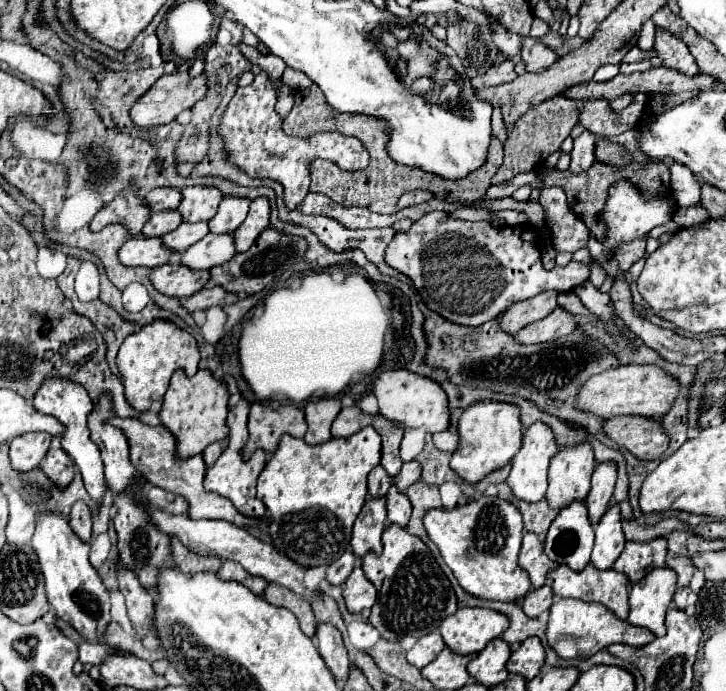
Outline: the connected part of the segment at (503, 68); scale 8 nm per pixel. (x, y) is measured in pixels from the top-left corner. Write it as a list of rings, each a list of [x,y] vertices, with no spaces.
[[[503,61],[499,65],[493,65],[483,75],[473,77],[473,87],[475,89],[483,89],[483,87],[495,87],[495,85],[509,83],[509,81],[513,81],[517,77],[513,67],[515,67],[513,61]]]

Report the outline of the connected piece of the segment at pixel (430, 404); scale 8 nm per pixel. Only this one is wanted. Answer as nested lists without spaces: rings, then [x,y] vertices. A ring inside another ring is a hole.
[[[407,369],[385,371],[371,383],[371,393],[377,397],[379,415],[403,427],[423,427],[427,433],[439,433],[449,427],[447,395],[433,379],[415,375]]]

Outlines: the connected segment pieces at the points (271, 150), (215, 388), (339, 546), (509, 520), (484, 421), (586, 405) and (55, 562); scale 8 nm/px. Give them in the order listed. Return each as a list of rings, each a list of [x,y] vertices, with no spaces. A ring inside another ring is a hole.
[[[267,71],[255,75],[253,83],[239,87],[235,97],[223,111],[217,133],[223,141],[225,159],[247,173],[251,179],[273,179],[283,185],[283,203],[287,209],[297,209],[305,195],[309,193],[309,163],[317,157],[335,161],[345,171],[365,169],[369,165],[367,149],[355,137],[345,137],[341,133],[317,133],[309,141],[299,137],[289,137],[281,129],[281,117],[275,113],[277,89]]]
[[[175,371],[175,375],[171,377],[171,385],[163,397],[159,419],[161,425],[167,427],[177,439],[175,449],[177,459],[199,455],[207,445],[223,441],[229,435],[229,429],[225,425],[227,399],[229,399],[227,387],[221,381],[217,381],[209,371],[197,371],[193,377],[187,377],[183,371]]]
[[[365,427],[359,433],[345,439],[331,439],[323,445],[307,445],[303,439],[283,435],[279,449],[267,461],[257,481],[257,499],[263,501],[269,513],[271,545],[299,567],[331,565],[349,547],[351,527],[357,519],[363,503],[367,501],[367,475],[381,463],[381,437],[373,427]]]
[[[483,495],[453,511],[431,509],[425,515],[425,529],[437,545],[445,565],[469,595],[487,601],[521,601],[529,593],[531,583],[517,563],[523,539],[523,519],[517,507],[505,499]]]
[[[479,401],[463,411],[457,427],[459,427],[459,447],[451,457],[451,469],[459,475],[459,479],[471,485],[483,481],[491,471],[497,471],[507,463],[511,463],[511,459],[521,447],[519,409],[509,403]]]
[[[627,365],[593,375],[581,389],[575,409],[609,419],[615,415],[639,415],[647,419],[661,419],[673,405],[679,393],[679,383],[655,365]]]
[[[37,513],[37,529],[31,545],[39,557],[47,599],[55,615],[69,623],[89,643],[101,643],[105,627],[111,623],[111,603],[99,573],[89,563],[89,545],[77,539],[69,527],[69,521],[59,513]]]

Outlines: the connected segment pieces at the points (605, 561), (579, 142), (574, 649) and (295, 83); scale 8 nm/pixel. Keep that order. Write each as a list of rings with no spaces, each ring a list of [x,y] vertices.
[[[611,505],[601,521],[595,525],[595,547],[591,553],[591,563],[597,569],[611,569],[615,559],[625,547],[625,537],[621,531],[619,505]]]
[[[583,131],[581,137],[575,139],[573,151],[571,151],[571,173],[583,173],[595,163],[595,135],[589,135],[589,131]]]
[[[557,599],[549,609],[549,627],[547,641],[549,647],[563,659],[575,657],[591,657],[597,651],[609,647],[611,643],[623,643],[629,647],[643,647],[651,643],[655,635],[643,627],[633,627],[627,621],[617,619],[611,611],[607,611],[599,603],[579,603],[575,599]]]
[[[285,67],[283,71],[283,83],[293,87],[293,89],[299,89],[299,87],[309,87],[311,81],[307,79],[307,75],[303,75],[301,71],[295,71],[291,67]]]

